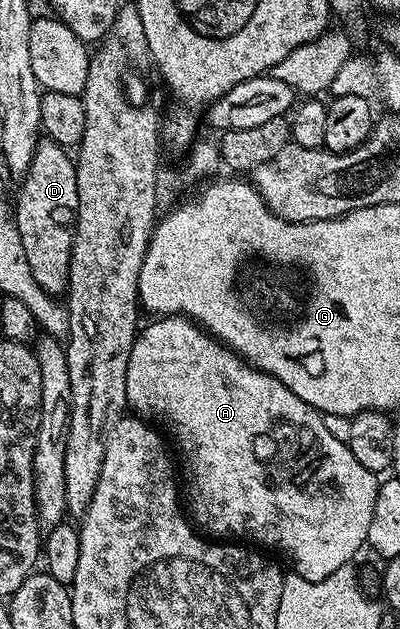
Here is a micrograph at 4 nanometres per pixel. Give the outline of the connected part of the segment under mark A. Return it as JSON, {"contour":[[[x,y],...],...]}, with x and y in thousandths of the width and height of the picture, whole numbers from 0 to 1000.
{"contour":[[[453,501],[398,504],[378,512],[388,514],[373,515],[368,521],[360,518],[340,531],[338,547],[323,561],[318,639],[325,652],[340,661],[368,669],[385,668],[410,687],[428,685],[440,707],[458,715],[458,730],[468,734],[463,806],[473,814],[475,830],[510,852],[535,854],[548,860],[608,860],[608,855],[620,851],[633,862],[650,863],[650,866],[638,865],[650,871],[700,870],[728,887],[728,895],[738,900],[730,901],[735,913],[763,917],[763,924],[783,924],[785,927],[813,924],[813,917],[823,917],[823,911],[843,911],[843,905],[870,900],[880,893],[878,887],[898,874],[910,874],[918,862],[923,827],[933,824],[933,803],[943,797],[950,771],[940,750],[913,746],[913,739],[903,739],[903,733],[893,733],[893,727],[883,727],[883,720],[868,712],[865,704],[843,701],[843,695],[830,695],[813,684],[808,660],[790,647],[753,638],[753,631],[743,631],[743,625],[733,625],[720,615],[703,612],[703,606],[693,606],[693,599],[660,590],[645,590],[618,572],[575,558],[548,541],[528,537],[495,514]]]}

